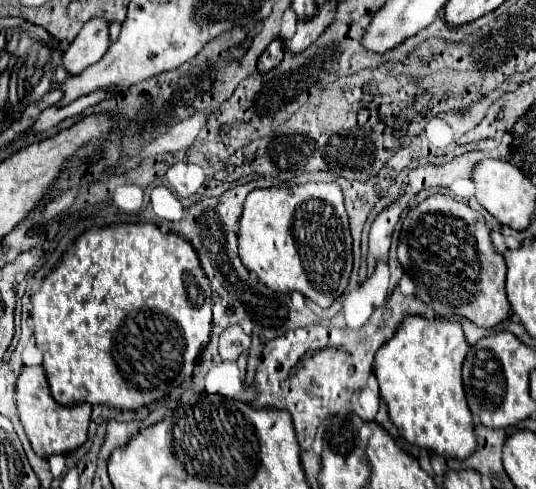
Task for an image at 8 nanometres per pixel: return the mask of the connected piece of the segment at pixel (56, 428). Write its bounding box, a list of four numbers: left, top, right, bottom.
[17,366,91,458]

